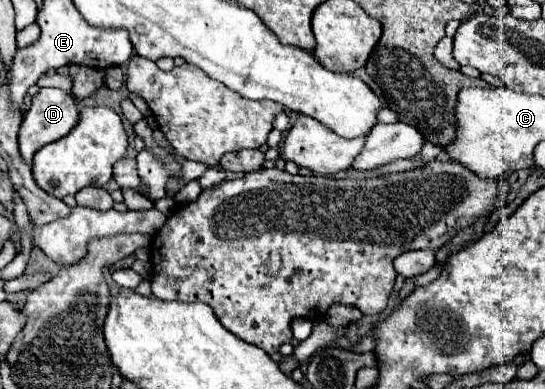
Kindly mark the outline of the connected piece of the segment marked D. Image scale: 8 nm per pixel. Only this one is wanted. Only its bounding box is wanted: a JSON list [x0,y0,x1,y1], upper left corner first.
[19,88,79,164]

